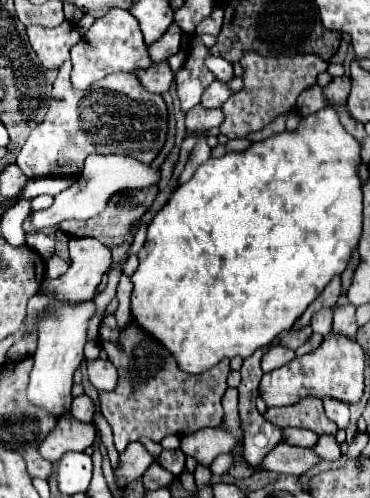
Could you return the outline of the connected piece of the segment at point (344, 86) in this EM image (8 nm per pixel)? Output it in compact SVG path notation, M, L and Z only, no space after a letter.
M346 75L334 77L334 79L324 87L324 95L326 95L332 103L346 103L348 93L350 93L350 77L346 77Z

